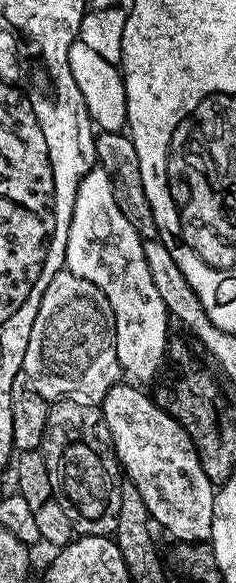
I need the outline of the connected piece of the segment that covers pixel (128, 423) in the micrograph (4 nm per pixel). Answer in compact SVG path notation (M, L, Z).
M118 384L106 392L102 403L106 428L110 428L112 447L116 449L116 459L119 460L127 481L133 482L140 489L142 500L146 504L151 521L157 527L161 526L168 534L173 534L179 542L207 542L212 536L212 513L216 490L208 481L206 472L202 472L202 464L198 460L198 452L179 422L175 422L167 410L158 405L151 397L143 394L136 384L124 386Z

